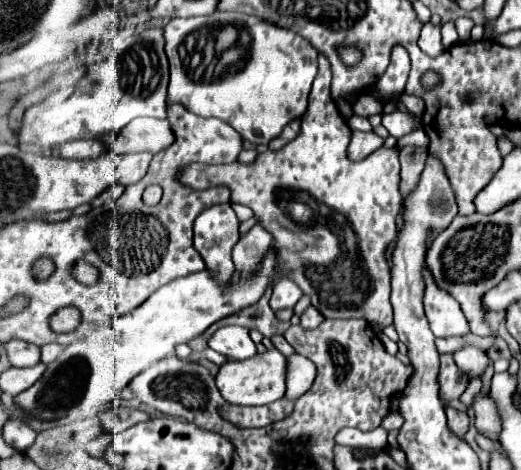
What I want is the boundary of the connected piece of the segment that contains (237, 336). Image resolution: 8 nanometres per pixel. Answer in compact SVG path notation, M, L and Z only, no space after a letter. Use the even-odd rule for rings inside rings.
M244 326L218 328L212 334L208 346L230 360L246 360L256 354L256 344L252 342L248 328Z

